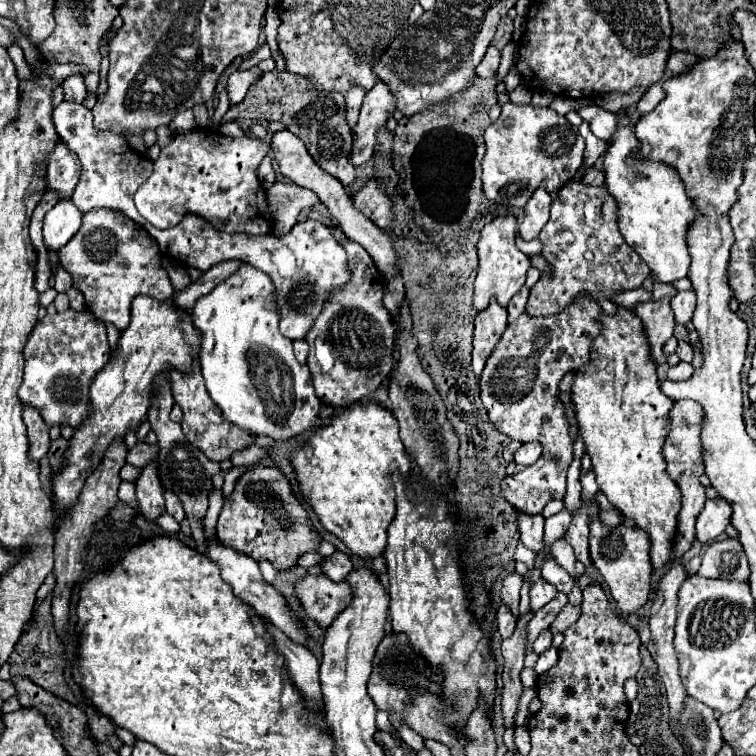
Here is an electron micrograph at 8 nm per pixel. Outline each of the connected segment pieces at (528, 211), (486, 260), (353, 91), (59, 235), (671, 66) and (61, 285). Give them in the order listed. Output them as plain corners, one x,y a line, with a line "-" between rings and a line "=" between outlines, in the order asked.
540,186
532,194
532,198
528,200
524,208
524,222
520,224
520,236
524,240
534,240
540,234
540,230
550,218
550,202
552,198
546,192
546,186
=
498,216
484,226
480,244
478,244
480,266
478,266
478,276
474,284
476,310
484,310
488,306
488,298
496,298
500,306
508,306
510,298
516,292
520,292
520,288
524,286
526,272
530,268
530,256
526,256
516,248
516,232
518,232
516,216
=
352,86
344,98
346,98
346,116
348,116
348,124
350,128
356,126
356,120
358,120
358,114
360,114
360,104
362,104
362,98
364,98
366,90
360,88
360,86
=
58,202
44,216
44,246
48,252
58,252
78,230
82,212
70,202
=
672,52
670,58
668,58
668,64
666,64
666,72
662,76
662,80
668,80
672,76
678,76
682,72
686,72
688,68
692,68
696,62
696,56
694,54
688,54
688,52
=
56,266
52,270
52,276
54,276
54,288
56,288
56,292
66,292
72,286
72,278
70,278
70,274
62,266

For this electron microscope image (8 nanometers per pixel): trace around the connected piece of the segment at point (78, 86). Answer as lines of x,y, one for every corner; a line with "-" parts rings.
70,74
62,82
64,94
68,102
82,102
86,98
86,86
84,86
84,76
82,74

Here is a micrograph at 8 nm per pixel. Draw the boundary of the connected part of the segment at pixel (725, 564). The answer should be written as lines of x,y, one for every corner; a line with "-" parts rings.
724,538
712,542
698,568
704,578
732,576
736,580
748,580
748,562
742,544
736,538

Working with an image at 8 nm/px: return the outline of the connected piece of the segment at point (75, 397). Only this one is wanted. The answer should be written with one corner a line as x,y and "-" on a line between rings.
66,310
62,314
44,316
34,326
24,348
26,368
18,390
22,406
38,408
48,428
62,424
78,428
88,416
88,404
92,404
88,398
92,378
104,368
110,354
112,350
106,340
106,328
104,324
94,322
90,312

